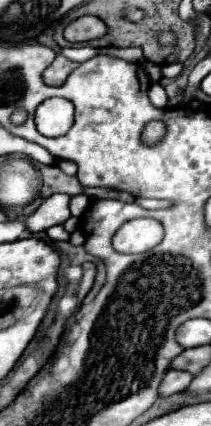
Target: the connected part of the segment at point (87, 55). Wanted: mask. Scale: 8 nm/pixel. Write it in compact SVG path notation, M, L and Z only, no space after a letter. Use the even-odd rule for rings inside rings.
M80 46L80 48L62 48L62 54L74 62L86 62L94 56L100 54L100 48L92 48L92 46Z

